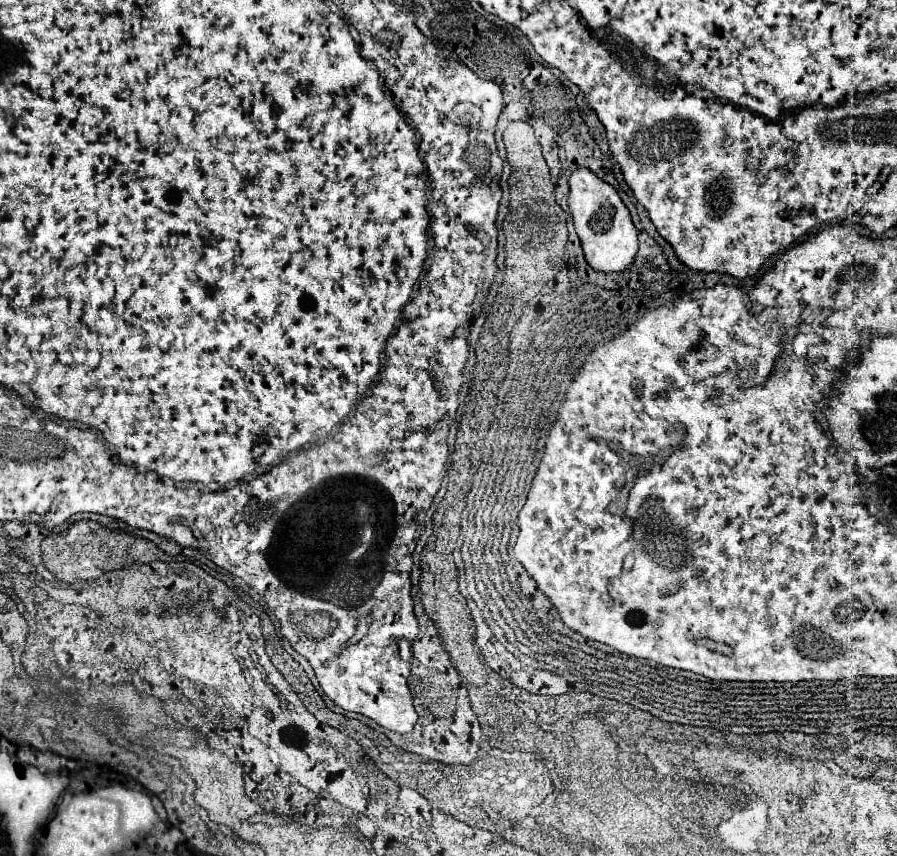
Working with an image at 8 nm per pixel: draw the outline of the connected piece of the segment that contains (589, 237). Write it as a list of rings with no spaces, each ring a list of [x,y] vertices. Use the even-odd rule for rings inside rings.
[[[576,169],[570,175],[570,209],[574,229],[580,237],[584,257],[594,271],[616,273],[632,265],[638,251],[638,231],[630,219],[630,211],[618,197],[616,189],[598,179],[590,169]]]

